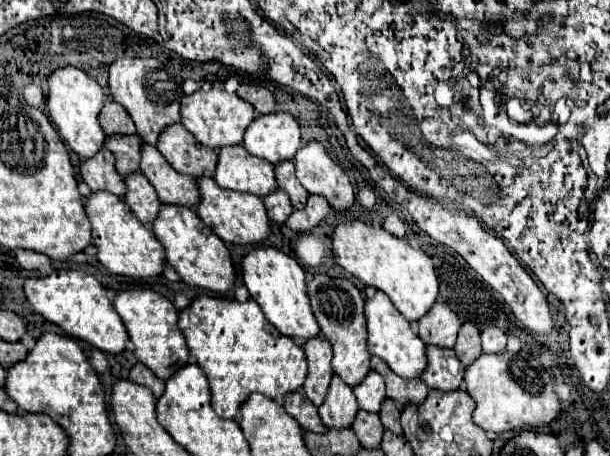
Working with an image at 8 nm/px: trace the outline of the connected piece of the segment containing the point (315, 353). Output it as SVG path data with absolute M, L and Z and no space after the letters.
M320 336L314 340L308 340L304 344L304 352L308 358L308 376L304 382L304 392L306 392L308 400L314 406L318 406L326 398L330 380L334 376L332 364L330 364L334 352L332 352L332 346Z

